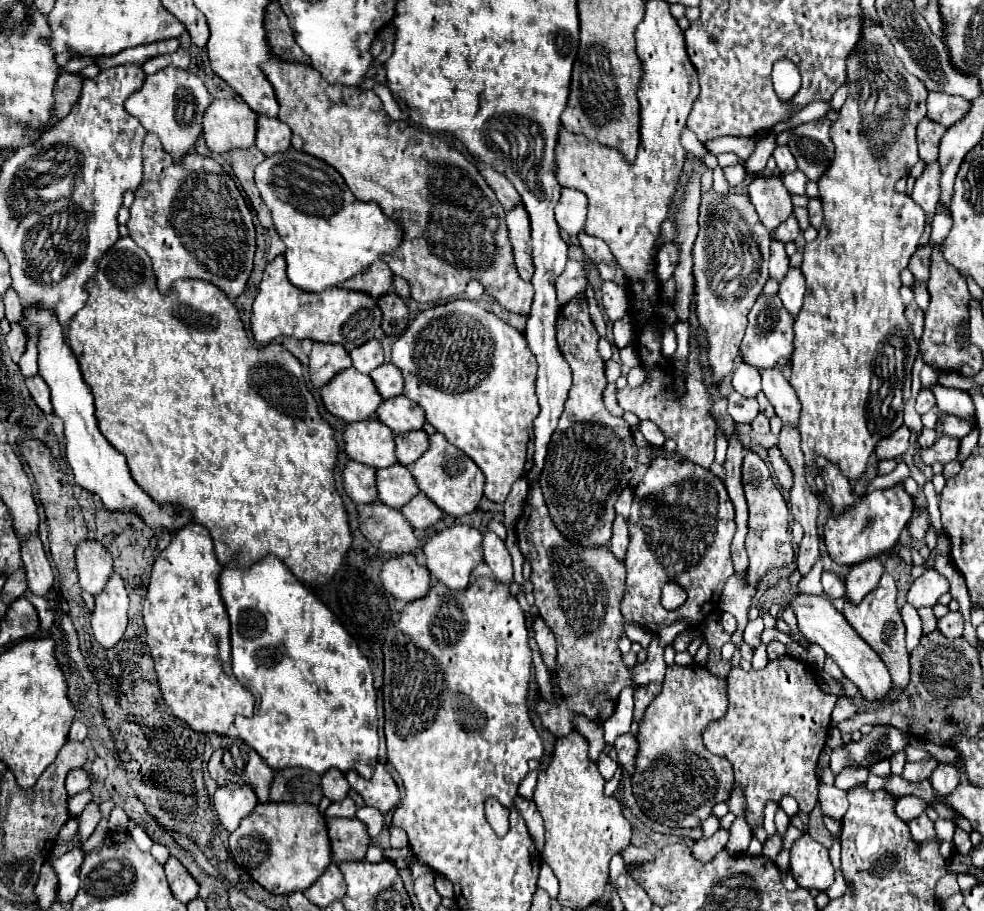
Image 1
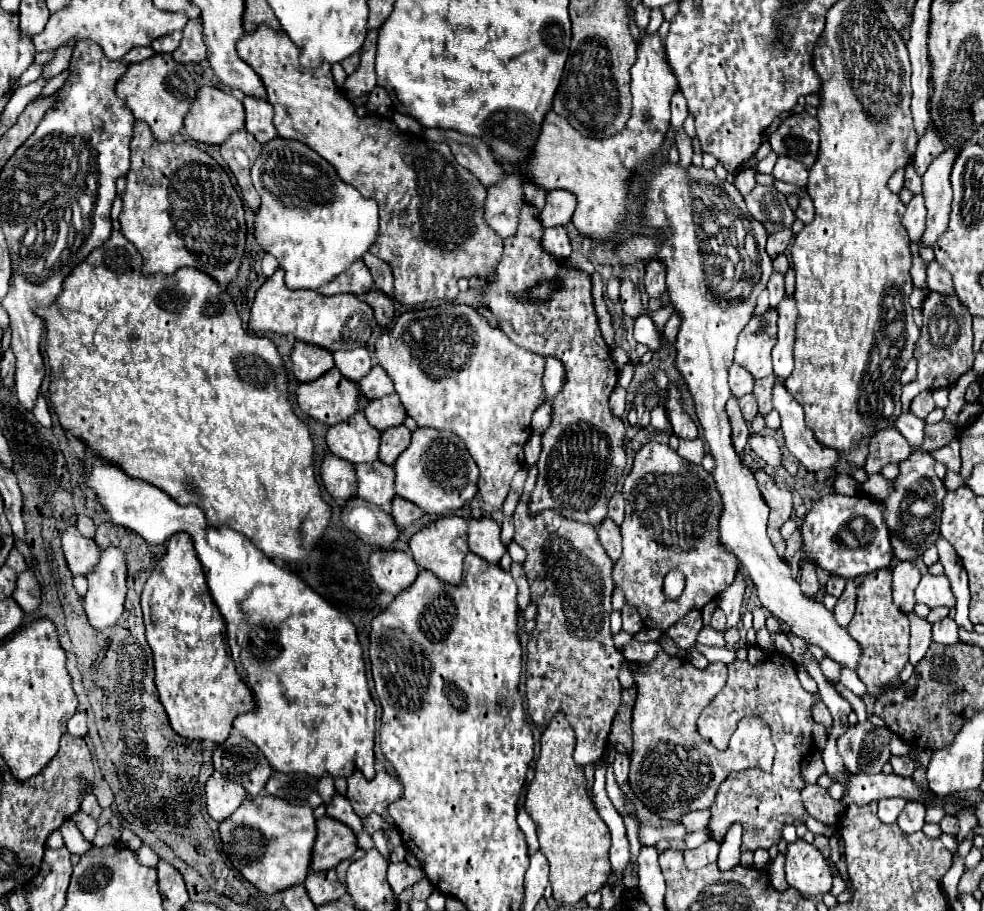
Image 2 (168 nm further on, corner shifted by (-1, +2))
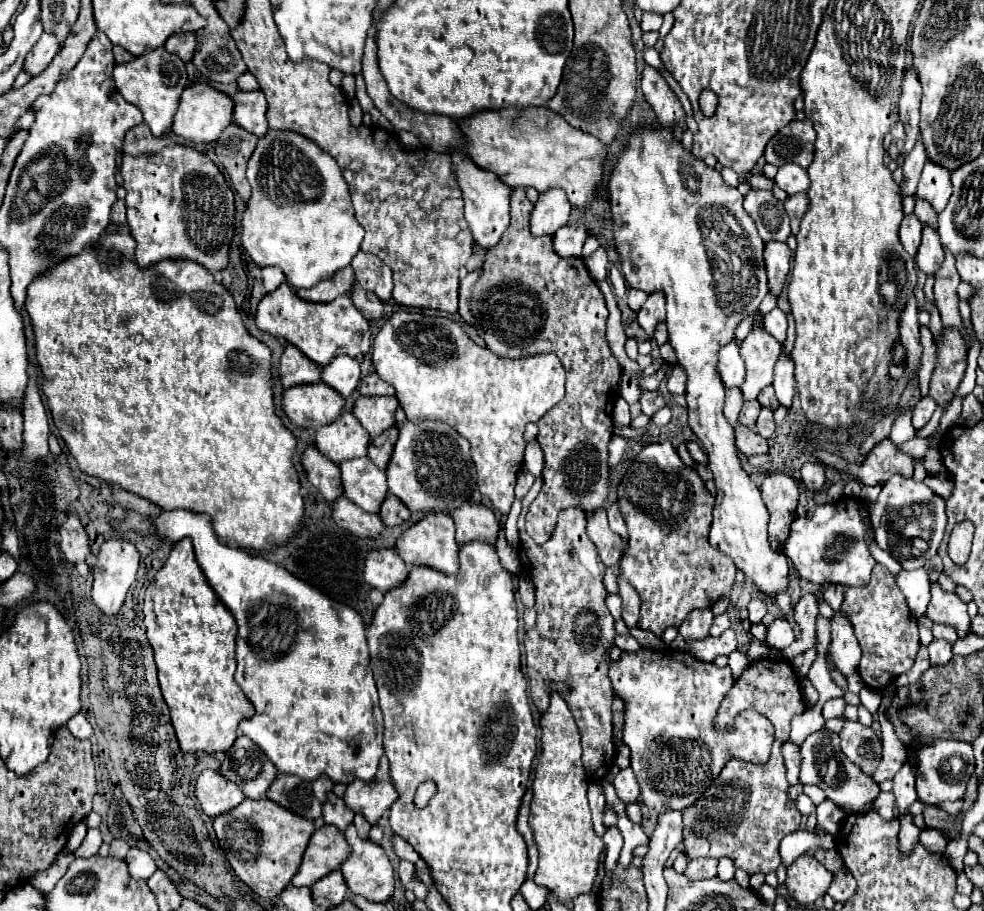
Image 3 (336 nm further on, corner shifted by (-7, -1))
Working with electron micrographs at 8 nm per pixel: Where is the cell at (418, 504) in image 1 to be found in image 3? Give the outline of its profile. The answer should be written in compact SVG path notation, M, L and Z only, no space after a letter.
M388 494L382 508L380 508L380 516L386 526L402 526L404 522L410 520L412 512L394 494Z

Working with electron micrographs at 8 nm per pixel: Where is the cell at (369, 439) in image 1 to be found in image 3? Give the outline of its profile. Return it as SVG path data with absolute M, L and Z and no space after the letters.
M350 406L336 422L316 430L316 448L332 462L368 456L370 440L370 434L354 418Z

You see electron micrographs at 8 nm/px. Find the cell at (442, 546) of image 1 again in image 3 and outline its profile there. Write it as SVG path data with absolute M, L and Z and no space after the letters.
M428 514L414 526L410 526L396 542L396 550L402 560L410 566L428 566L444 574L458 574L458 552L460 546L456 544L456 526L450 514Z

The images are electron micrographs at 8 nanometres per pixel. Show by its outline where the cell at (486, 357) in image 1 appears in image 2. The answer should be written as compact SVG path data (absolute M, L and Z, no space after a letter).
M438 305L428 309L404 311L396 317L394 327L374 343L378 363L394 381L394 389L406 413L418 427L450 429L466 441L468 453L480 469L478 493L484 503L502 507L510 481L524 465L522 445L530 437L530 417L544 403L544 357L514 345L498 327L486 323L470 305Z

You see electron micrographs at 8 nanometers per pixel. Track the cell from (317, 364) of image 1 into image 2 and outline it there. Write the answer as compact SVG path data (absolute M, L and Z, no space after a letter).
M300 341L294 343L290 359L292 359L294 377L300 383L318 379L318 377L322 377L324 373L328 373L334 367L332 353L328 353L324 349L316 349L314 345L300 343Z

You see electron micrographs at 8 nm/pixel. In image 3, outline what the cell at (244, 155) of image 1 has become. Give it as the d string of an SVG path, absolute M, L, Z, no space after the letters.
M230 124L220 138L224 140L216 142L216 156L222 162L224 170L228 172L234 192L240 194L242 200L248 200L250 184L246 180L246 164L256 148L258 138L238 124Z

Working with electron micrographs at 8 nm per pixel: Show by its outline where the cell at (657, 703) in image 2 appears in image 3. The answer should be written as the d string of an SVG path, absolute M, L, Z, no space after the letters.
M646 650L622 652L618 662L610 664L610 680L616 694L624 700L624 744L630 746L630 766L640 782L642 802L652 808L656 814L666 810L684 810L694 806L702 798L706 788L720 776L722 768L730 758L748 760L752 764L766 764L774 744L774 726L772 722L755 710L743 711L736 716L736 732L720 736L714 732L714 716L720 708L720 702L732 688L732 670L730 666L716 668L714 664L696 660L686 652L678 650Z

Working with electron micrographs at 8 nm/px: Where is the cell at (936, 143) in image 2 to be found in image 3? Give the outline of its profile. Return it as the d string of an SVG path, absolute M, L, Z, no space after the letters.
M926 160L922 178L918 182L916 196L928 200L936 212L942 212L948 204L948 198L952 196L952 184L950 184L950 170L942 168L940 164Z

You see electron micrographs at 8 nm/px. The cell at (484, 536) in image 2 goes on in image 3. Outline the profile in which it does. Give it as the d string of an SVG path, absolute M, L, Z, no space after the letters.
M466 502L462 504L462 508L452 512L452 518L456 522L456 542L460 546L474 540L496 546L500 522L496 520L494 512L484 504Z

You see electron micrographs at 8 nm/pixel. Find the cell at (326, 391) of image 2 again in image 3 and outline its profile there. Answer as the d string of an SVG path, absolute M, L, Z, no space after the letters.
M324 382L292 386L282 396L282 408L288 418L302 428L322 428L338 420L346 400Z

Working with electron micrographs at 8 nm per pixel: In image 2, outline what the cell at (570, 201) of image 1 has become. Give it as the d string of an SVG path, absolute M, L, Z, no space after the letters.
M548 191L546 205L540 213L542 227L558 227L572 221L572 213L576 209L576 197L568 191Z

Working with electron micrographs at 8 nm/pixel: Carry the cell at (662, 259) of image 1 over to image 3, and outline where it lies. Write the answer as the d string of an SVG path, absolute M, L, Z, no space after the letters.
M652 292L638 312L638 324L644 328L648 338L654 336L654 328L666 316L666 296L662 292Z

